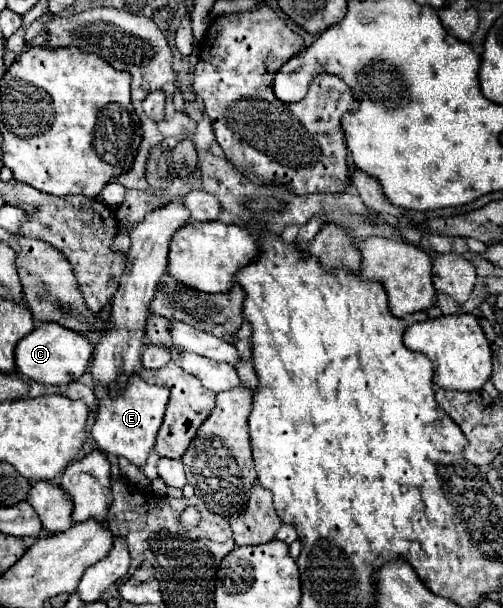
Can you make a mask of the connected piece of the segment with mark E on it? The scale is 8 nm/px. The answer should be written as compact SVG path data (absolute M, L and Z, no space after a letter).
M132 374L124 388L112 390L106 386L94 386L94 394L98 398L98 414L96 422L90 430L94 442L100 450L110 452L114 456L128 458L138 468L146 464L148 454L154 450L156 434L160 430L168 394L170 390L164 386L150 386L144 380L140 380L138 374Z

